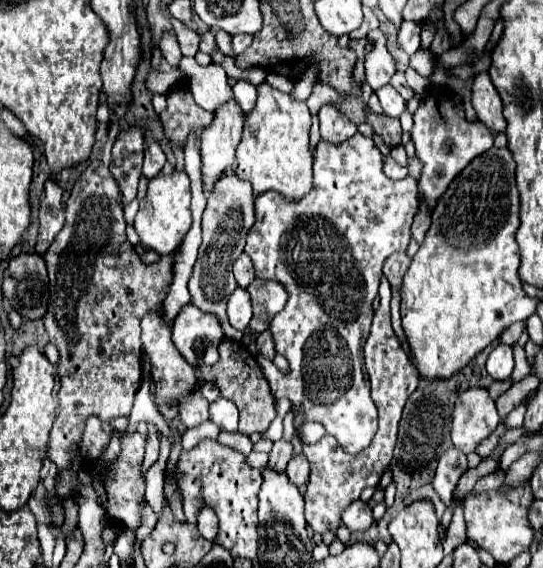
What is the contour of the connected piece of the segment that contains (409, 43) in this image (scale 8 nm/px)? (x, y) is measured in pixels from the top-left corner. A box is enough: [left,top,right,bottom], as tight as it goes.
[397,21,421,55]

